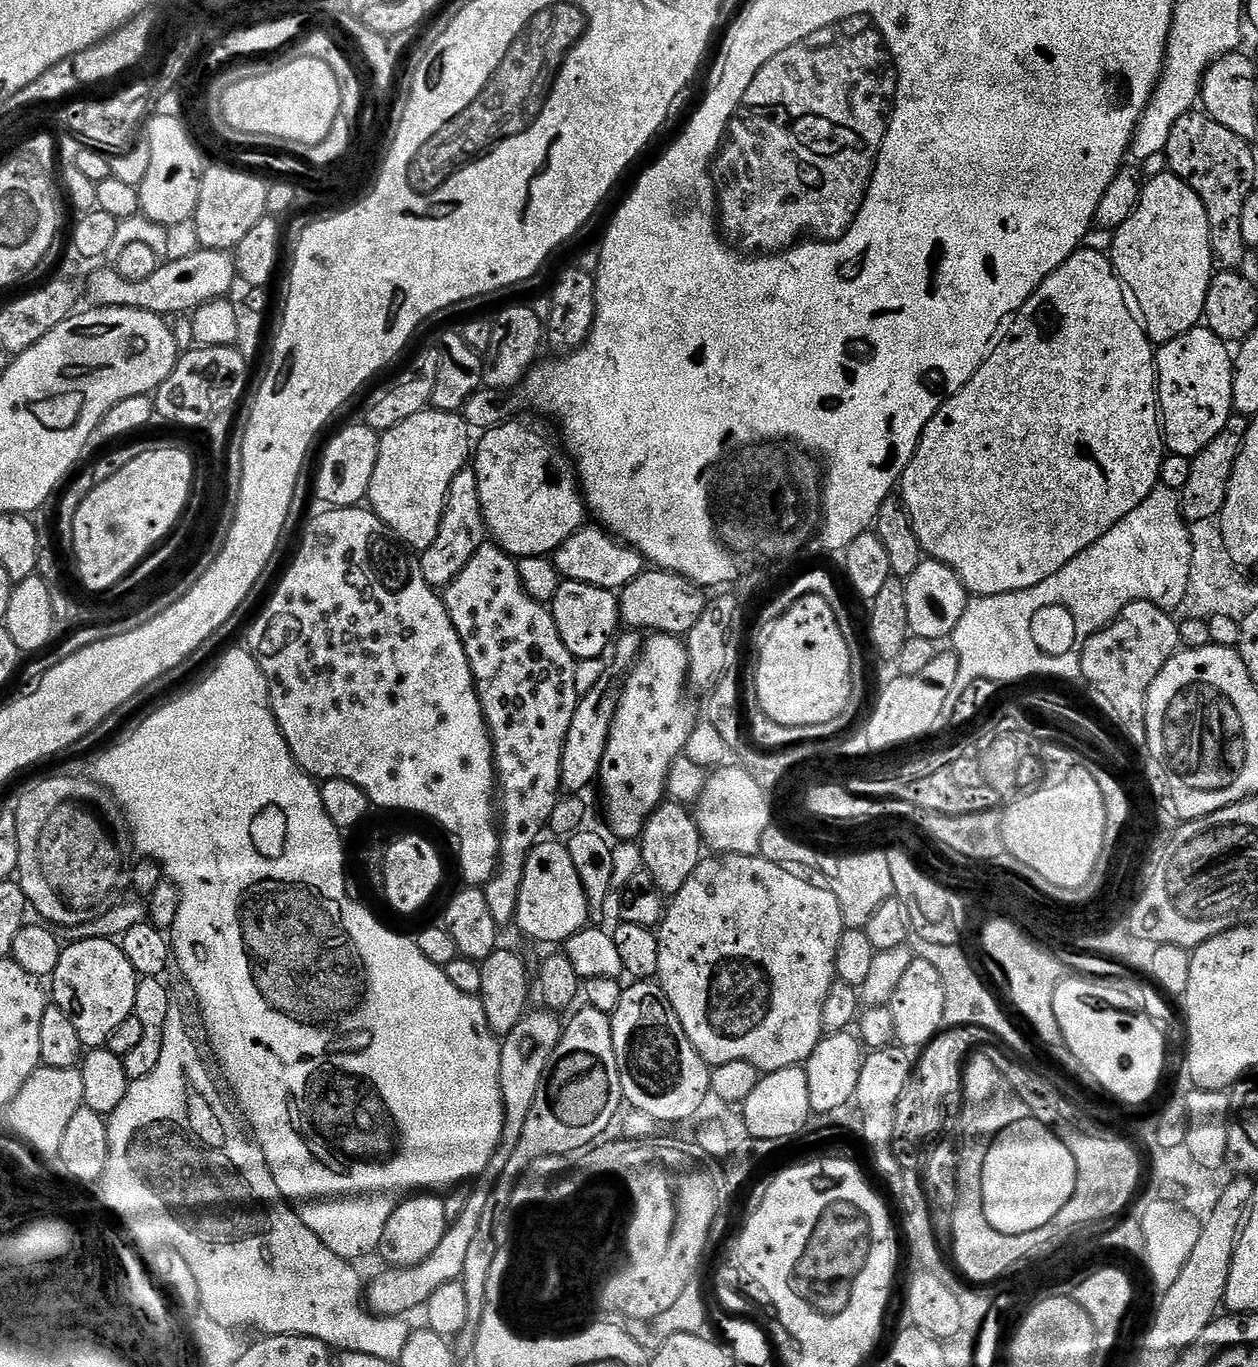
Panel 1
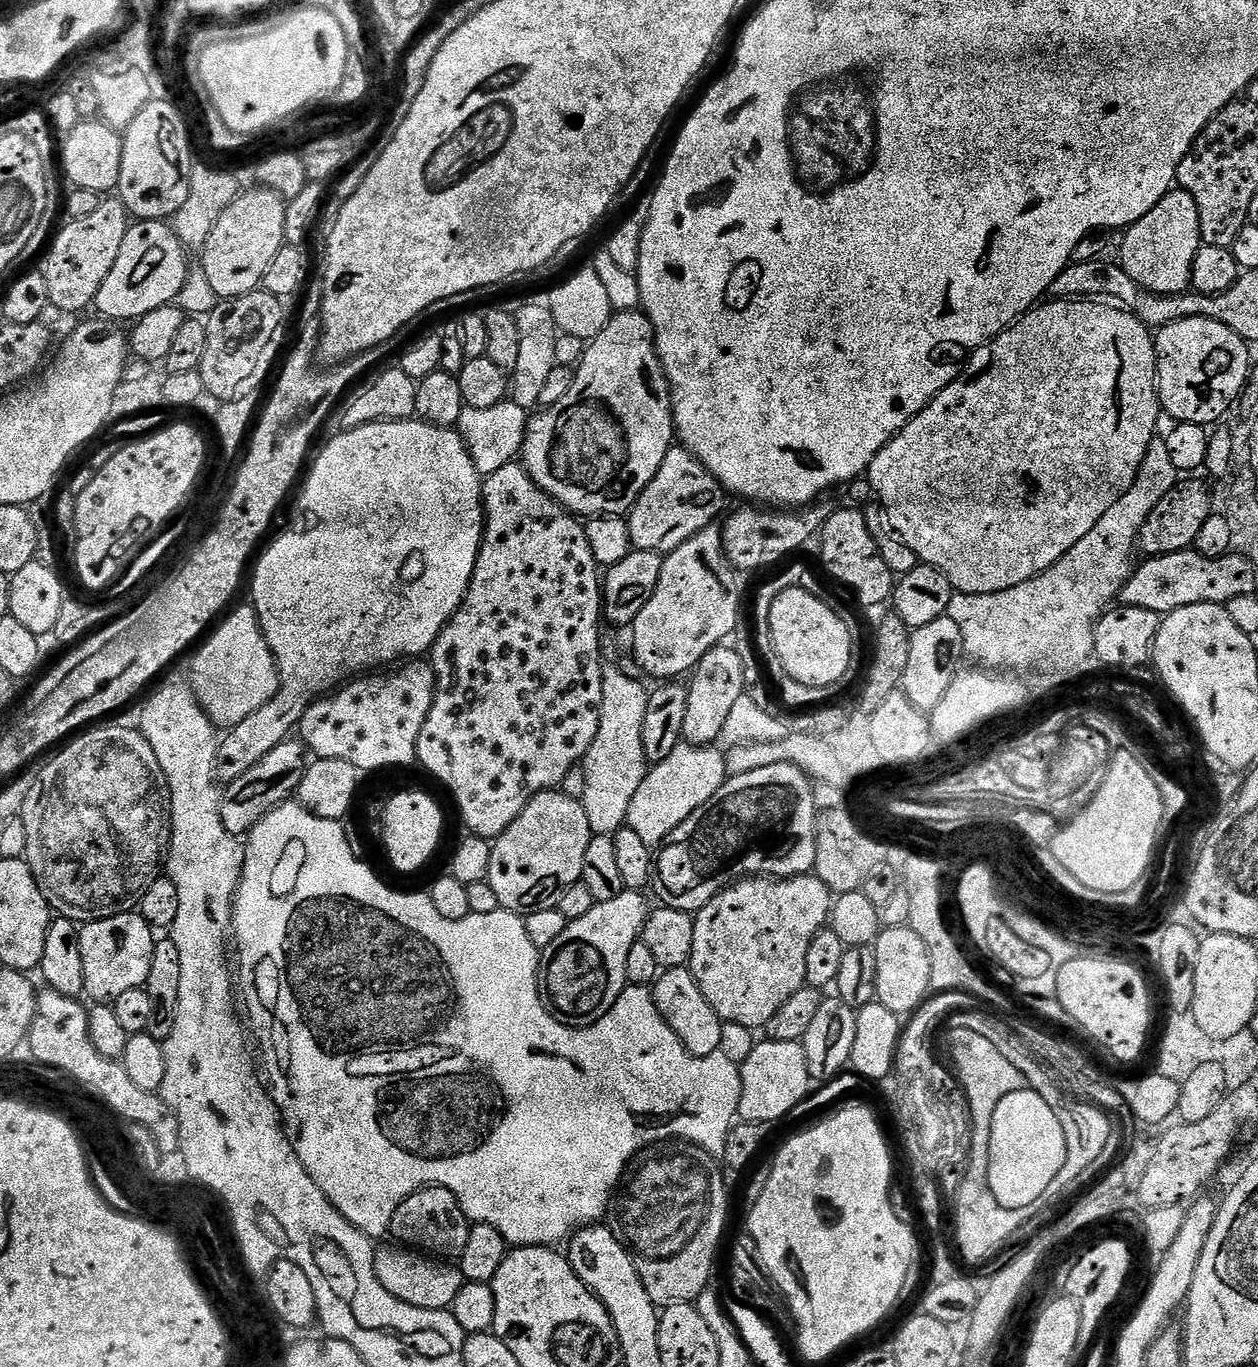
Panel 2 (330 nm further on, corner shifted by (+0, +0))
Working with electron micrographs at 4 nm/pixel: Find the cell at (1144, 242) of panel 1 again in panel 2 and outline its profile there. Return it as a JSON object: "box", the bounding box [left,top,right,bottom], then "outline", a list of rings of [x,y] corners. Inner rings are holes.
{"box":[1118,190,1202,296],"outline":[[[1183,190],[1167,192],[1162,202],[1158,202],[1150,214],[1131,224],[1123,236],[1118,263],[1139,288],[1163,296],[1189,291],[1194,258],[1202,243],[1198,206],[1190,193]]]}

